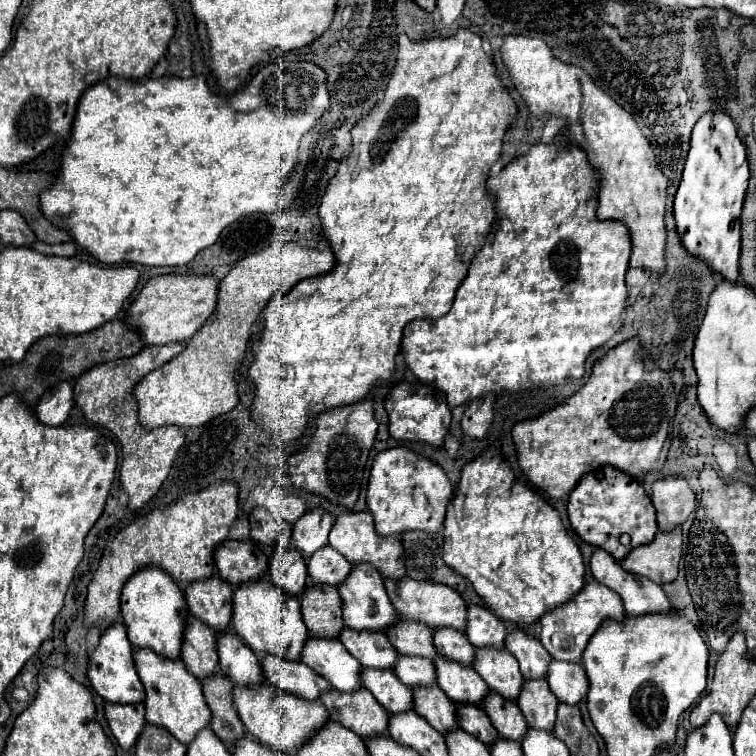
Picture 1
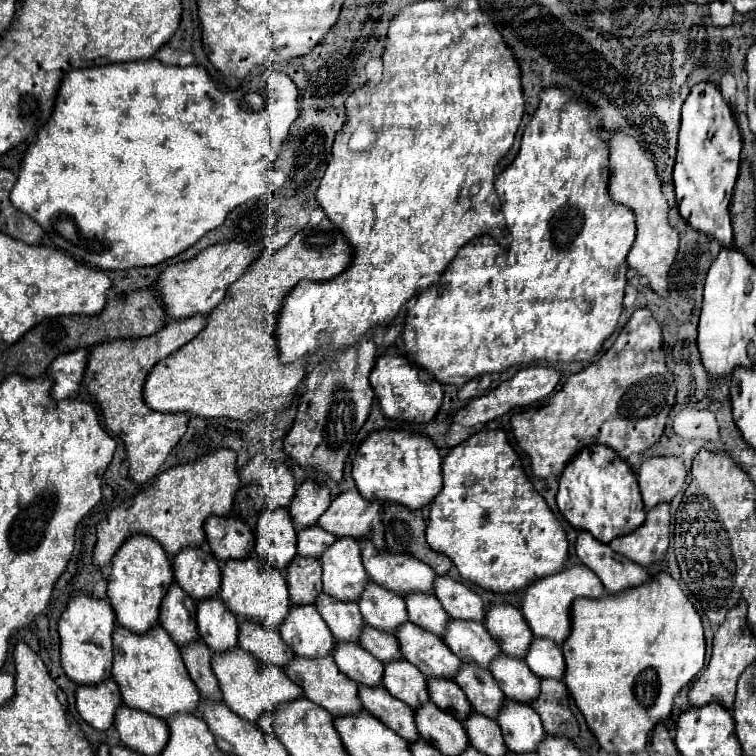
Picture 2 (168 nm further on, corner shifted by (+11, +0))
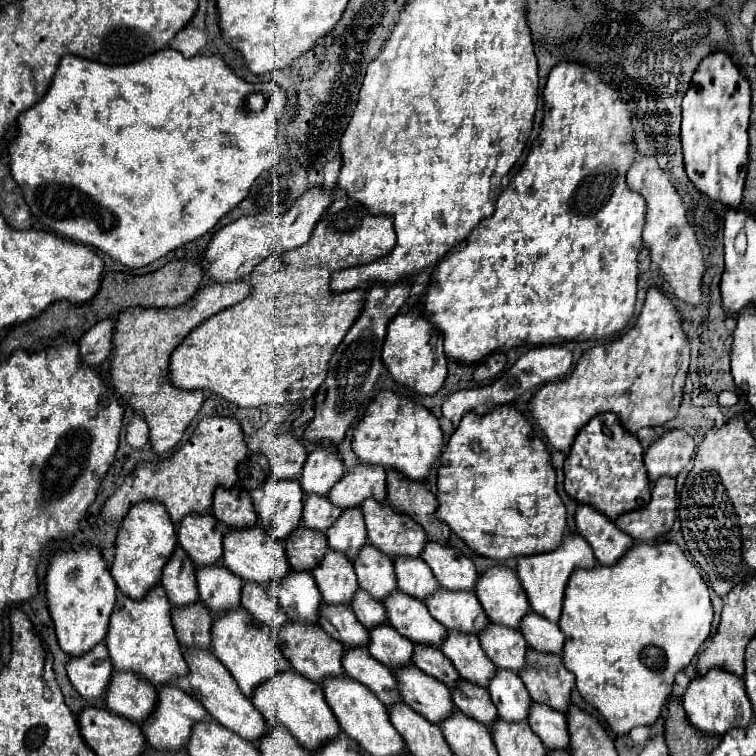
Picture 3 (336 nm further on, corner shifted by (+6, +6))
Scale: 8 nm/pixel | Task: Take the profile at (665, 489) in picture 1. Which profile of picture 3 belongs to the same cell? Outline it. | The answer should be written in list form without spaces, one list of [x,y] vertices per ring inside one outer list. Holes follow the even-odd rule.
[[[669,430],[649,444],[645,452],[645,468],[655,482],[659,476],[677,476],[681,468],[691,460],[695,450],[693,438],[683,430]]]

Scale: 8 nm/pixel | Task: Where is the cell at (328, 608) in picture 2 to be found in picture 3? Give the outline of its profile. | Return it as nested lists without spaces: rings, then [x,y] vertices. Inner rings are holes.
[[[327,550],[325,560],[311,572],[323,600],[329,604],[351,604],[351,598],[357,590],[357,576],[353,570],[353,562],[345,560],[341,552]]]

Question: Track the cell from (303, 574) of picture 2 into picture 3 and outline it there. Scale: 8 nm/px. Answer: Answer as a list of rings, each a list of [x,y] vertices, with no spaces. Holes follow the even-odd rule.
[[[299,524],[293,534],[285,540],[285,552],[289,564],[297,572],[311,572],[327,552],[327,540],[323,532],[309,532],[303,524]]]

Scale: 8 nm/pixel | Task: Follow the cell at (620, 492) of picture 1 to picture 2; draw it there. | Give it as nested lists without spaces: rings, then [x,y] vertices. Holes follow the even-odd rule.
[[[602,444],[580,450],[580,454],[564,468],[556,502],[570,526],[590,532],[602,544],[610,544],[614,538],[640,528],[646,520],[634,472],[614,450]]]

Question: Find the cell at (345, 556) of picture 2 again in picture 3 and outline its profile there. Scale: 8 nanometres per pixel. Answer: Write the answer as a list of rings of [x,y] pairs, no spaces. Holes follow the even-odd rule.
[[[351,508],[349,512],[341,514],[337,518],[337,524],[333,524],[333,528],[329,528],[329,532],[325,534],[329,540],[329,548],[343,552],[347,558],[353,560],[367,540],[361,508]]]

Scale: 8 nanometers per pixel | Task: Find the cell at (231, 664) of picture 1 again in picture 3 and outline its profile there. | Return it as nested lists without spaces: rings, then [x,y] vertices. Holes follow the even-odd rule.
[[[221,564],[217,568],[197,568],[199,598],[211,610],[211,614],[221,614],[223,610],[237,608],[241,602],[241,580],[229,576]]]

